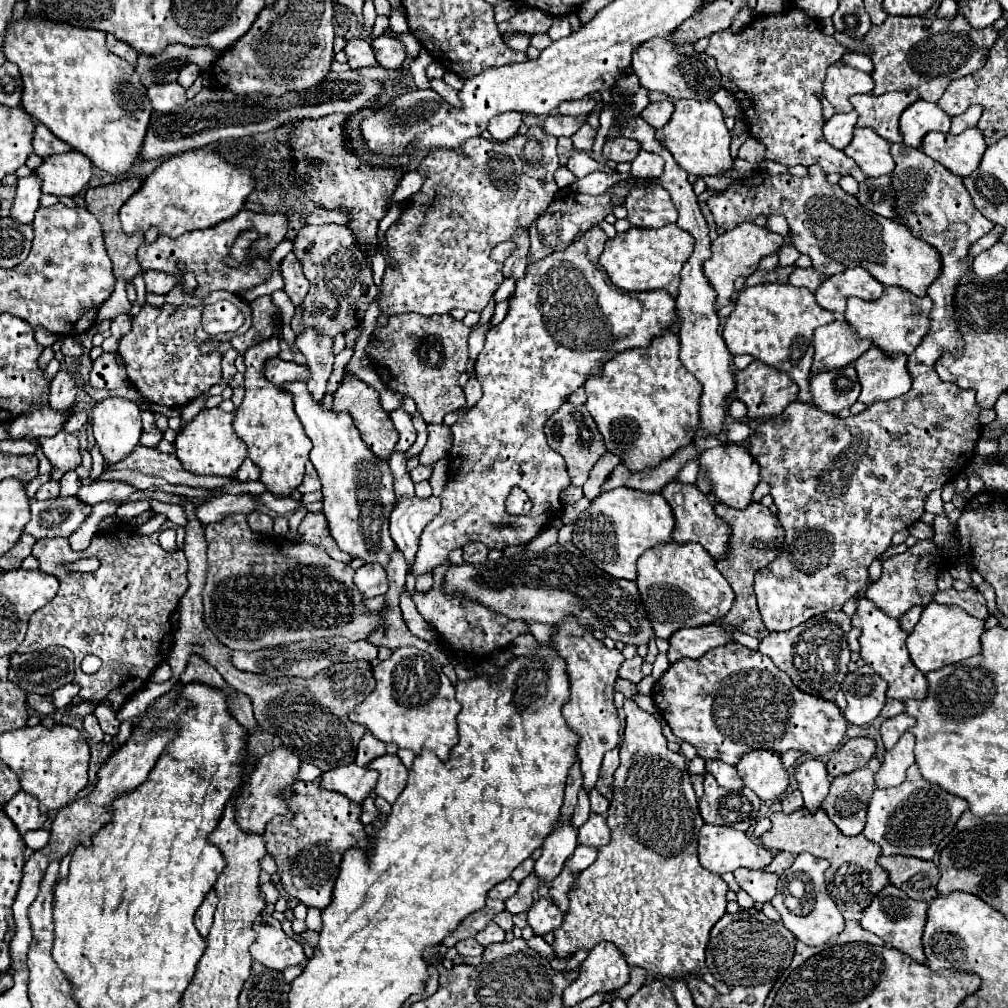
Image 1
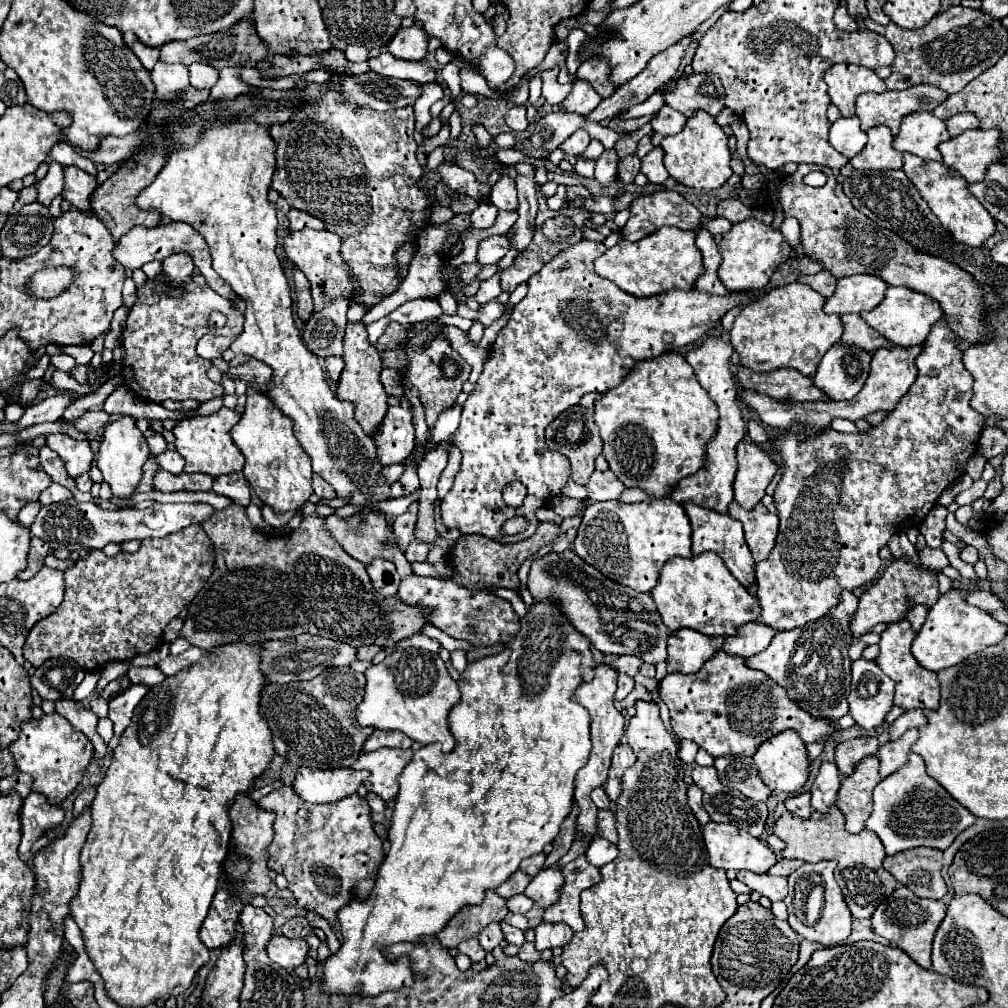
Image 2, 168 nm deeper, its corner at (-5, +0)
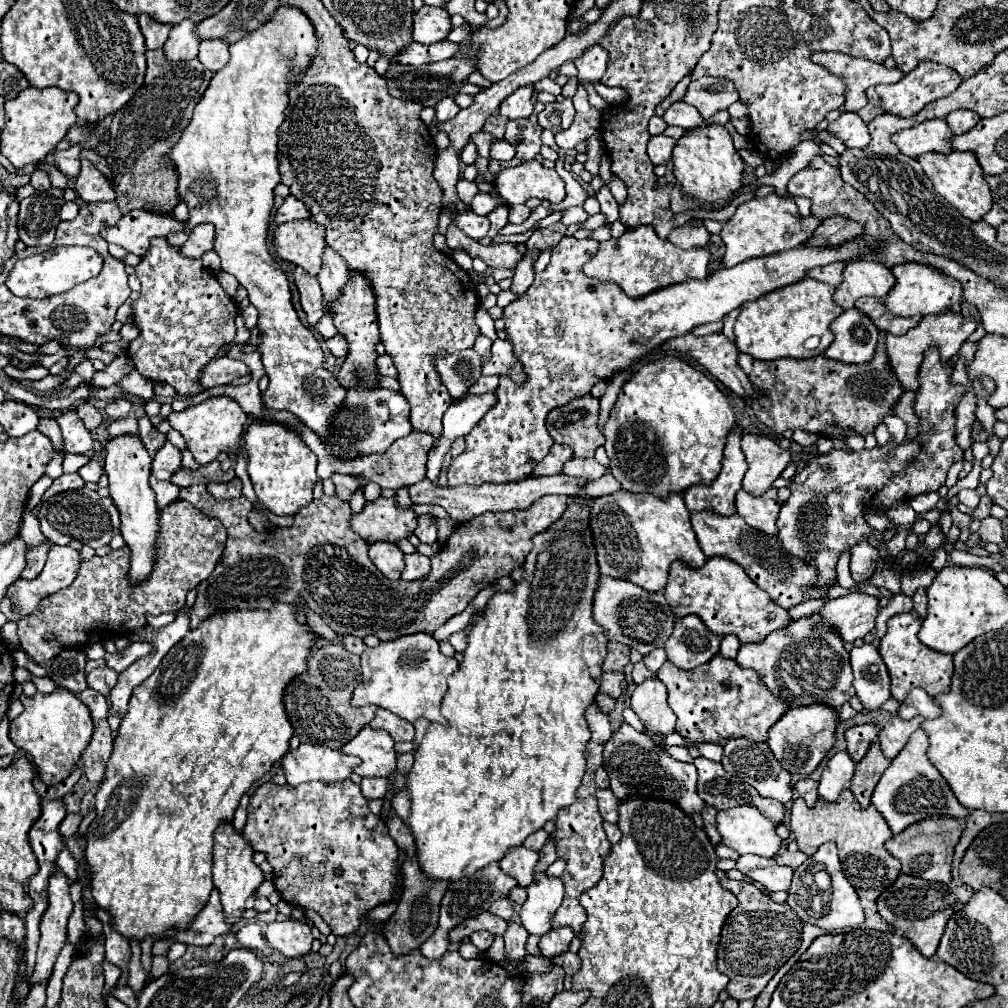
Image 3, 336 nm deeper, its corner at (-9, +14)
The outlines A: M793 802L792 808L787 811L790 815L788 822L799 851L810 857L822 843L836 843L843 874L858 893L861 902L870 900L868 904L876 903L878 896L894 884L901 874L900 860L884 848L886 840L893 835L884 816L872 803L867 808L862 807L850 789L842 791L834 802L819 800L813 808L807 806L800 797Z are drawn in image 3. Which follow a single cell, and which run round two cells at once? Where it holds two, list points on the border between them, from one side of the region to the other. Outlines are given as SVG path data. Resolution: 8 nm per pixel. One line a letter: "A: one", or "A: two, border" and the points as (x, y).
A: one

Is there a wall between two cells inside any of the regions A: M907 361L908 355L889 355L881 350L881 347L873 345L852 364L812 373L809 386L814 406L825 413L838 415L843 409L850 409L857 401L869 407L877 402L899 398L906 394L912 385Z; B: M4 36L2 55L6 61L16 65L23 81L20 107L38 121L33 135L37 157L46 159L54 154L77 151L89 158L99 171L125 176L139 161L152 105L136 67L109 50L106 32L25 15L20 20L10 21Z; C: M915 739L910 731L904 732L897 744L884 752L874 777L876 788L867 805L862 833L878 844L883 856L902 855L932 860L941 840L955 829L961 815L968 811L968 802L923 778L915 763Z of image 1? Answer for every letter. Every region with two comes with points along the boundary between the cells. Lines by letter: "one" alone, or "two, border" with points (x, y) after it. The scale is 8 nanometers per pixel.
A: two, border (854, 363), (859, 383), (858, 400)
B: two, border (38, 123), (42, 123), (73, 150)
C: two, border (914, 763), (906, 769), (901, 783), (891, 787), (876, 787)

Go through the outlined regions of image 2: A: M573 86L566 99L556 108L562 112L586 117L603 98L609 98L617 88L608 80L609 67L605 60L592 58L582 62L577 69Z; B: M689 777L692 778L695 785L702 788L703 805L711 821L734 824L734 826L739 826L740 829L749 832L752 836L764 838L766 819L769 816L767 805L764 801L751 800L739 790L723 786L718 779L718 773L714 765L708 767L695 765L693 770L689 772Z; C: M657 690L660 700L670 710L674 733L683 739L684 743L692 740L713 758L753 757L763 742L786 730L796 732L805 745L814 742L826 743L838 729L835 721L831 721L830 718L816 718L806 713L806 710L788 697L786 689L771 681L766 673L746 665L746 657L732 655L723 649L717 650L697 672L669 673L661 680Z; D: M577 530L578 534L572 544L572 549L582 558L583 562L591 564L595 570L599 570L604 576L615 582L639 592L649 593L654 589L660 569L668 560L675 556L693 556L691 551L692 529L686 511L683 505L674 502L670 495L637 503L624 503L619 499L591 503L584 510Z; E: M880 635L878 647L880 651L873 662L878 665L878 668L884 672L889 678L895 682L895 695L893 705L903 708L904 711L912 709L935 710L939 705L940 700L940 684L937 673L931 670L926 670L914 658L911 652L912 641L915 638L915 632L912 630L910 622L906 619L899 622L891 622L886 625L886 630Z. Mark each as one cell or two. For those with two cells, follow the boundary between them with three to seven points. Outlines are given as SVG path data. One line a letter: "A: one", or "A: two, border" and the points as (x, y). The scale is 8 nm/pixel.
A: two, border (578, 79), (585, 79), (602, 98)
B: one
C: one
D: one
E: one

